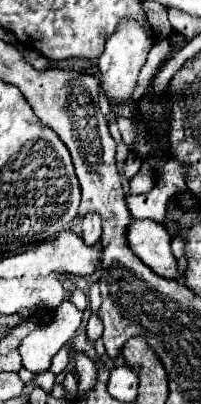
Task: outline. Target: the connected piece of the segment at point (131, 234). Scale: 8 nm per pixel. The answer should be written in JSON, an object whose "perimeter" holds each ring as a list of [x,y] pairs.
{"perimeter":[[[133,220],[127,232],[131,250],[161,278],[177,280],[183,274],[177,268],[177,258],[171,252],[171,236],[165,226],[153,220]]]}

